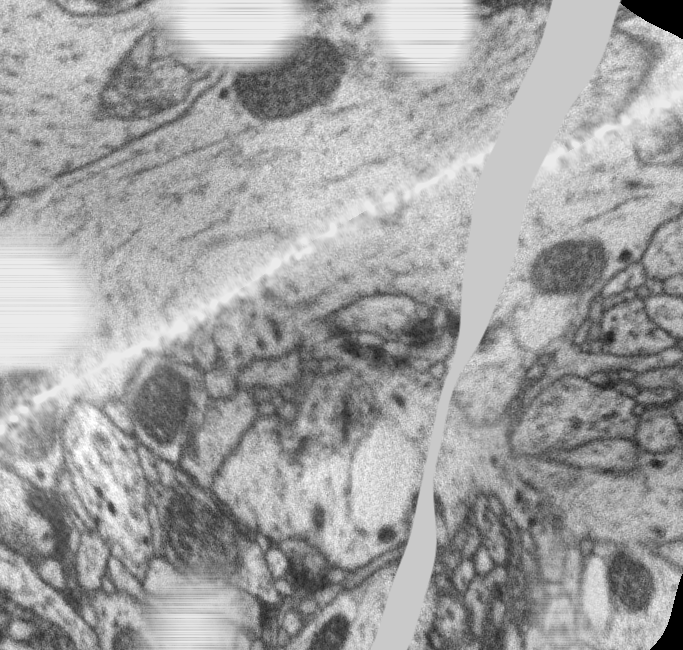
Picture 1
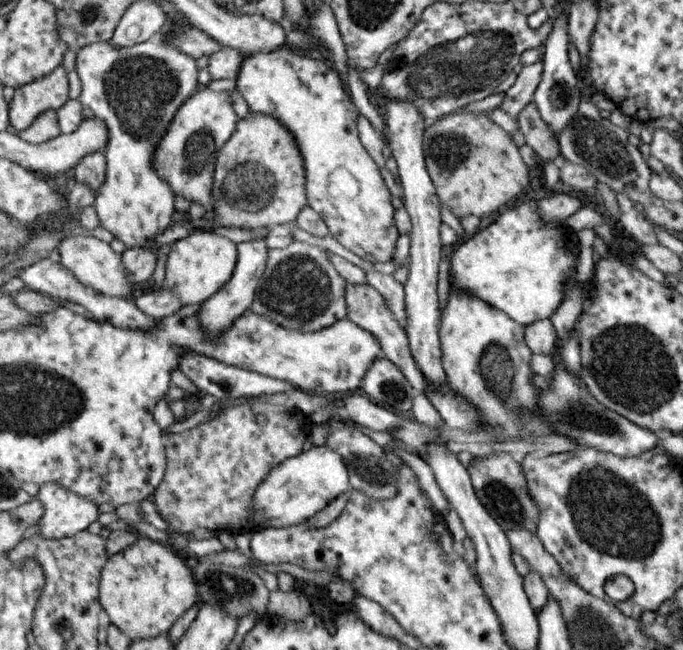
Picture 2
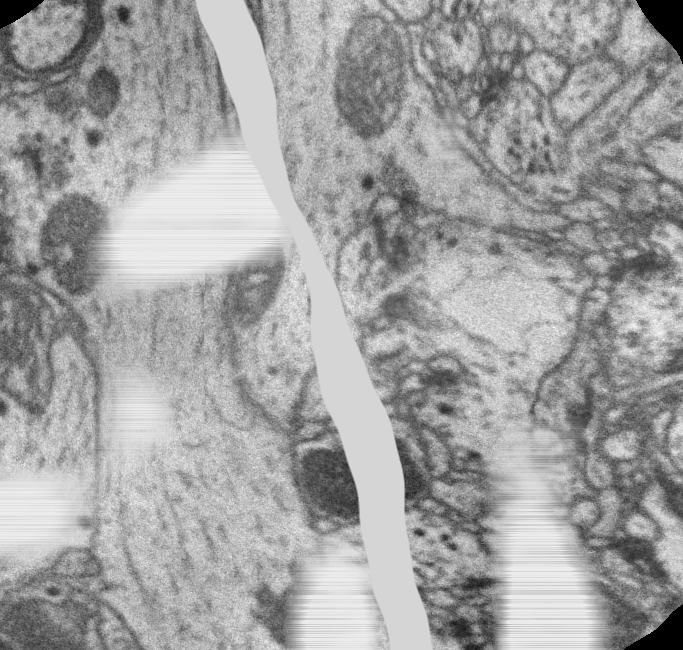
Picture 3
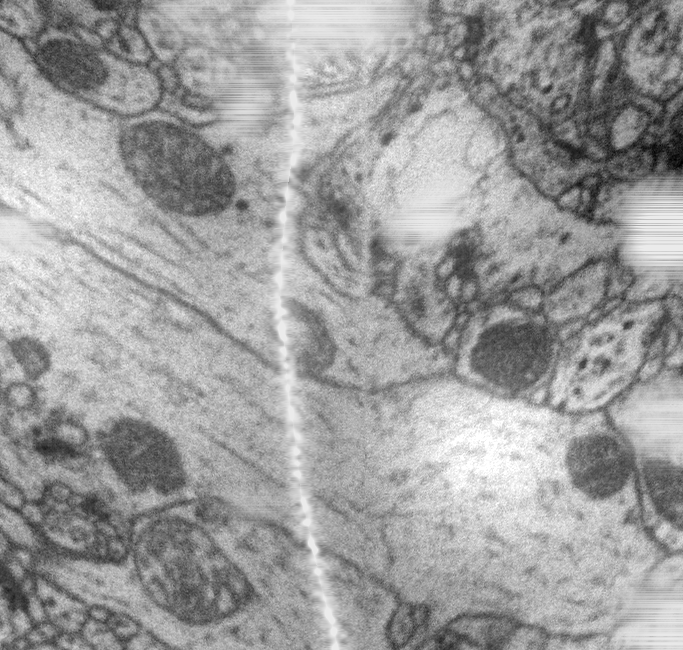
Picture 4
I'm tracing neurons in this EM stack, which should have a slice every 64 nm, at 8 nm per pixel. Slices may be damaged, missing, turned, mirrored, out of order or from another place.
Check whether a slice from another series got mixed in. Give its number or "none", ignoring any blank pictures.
2

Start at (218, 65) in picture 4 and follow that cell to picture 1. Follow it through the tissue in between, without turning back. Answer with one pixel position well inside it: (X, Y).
(626, 331)

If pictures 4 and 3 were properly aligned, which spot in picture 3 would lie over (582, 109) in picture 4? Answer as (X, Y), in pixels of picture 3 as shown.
(625, 398)

